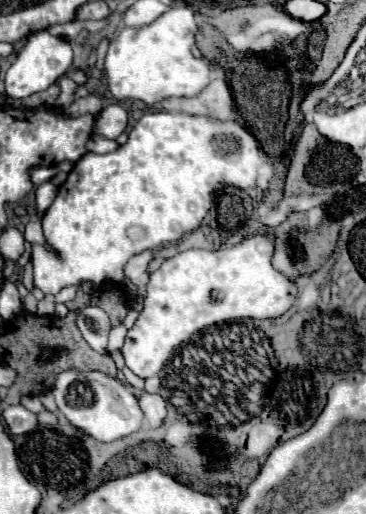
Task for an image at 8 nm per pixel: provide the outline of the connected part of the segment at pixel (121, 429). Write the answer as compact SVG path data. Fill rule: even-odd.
M64 371L54 383L54 399L64 417L86 435L98 441L116 441L142 427L142 411L138 399L120 379L112 379L100 371Z

